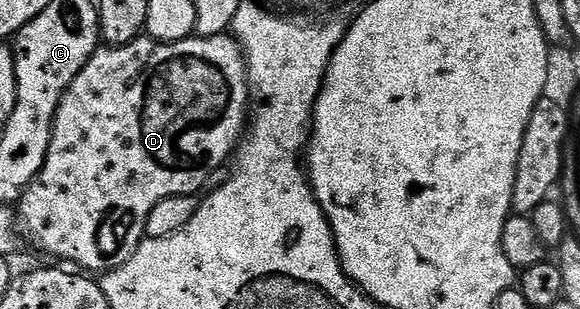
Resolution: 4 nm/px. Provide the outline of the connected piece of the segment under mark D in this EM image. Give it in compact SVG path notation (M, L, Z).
M219 34L210 38L193 36L181 42L156 42L153 38L141 36L125 46L101 45L92 53L92 59L78 72L78 76L70 84L70 88L62 96L60 107L54 120L50 148L46 156L46 164L42 164L42 172L32 181L27 192L18 203L18 222L28 229L30 237L36 241L40 250L53 254L56 258L65 258L73 262L73 267L84 272L100 270L107 272L116 270L140 246L146 237L144 229L148 226L148 217L155 212L156 206L163 204L167 198L180 198L183 194L196 194L204 186L204 181L223 164L233 157L234 151L241 145L245 137L244 125L250 122L250 87L248 85L248 63L244 60L244 52L235 37Z

